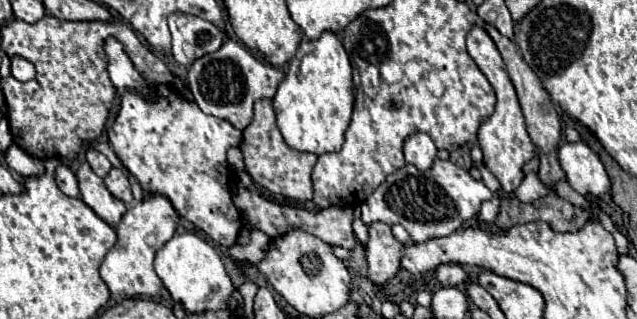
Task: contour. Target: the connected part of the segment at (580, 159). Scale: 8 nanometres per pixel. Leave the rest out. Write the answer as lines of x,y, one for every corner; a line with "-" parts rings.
564,143
558,149
558,157
570,187
580,195
598,199
610,191
610,179
604,165
586,143

